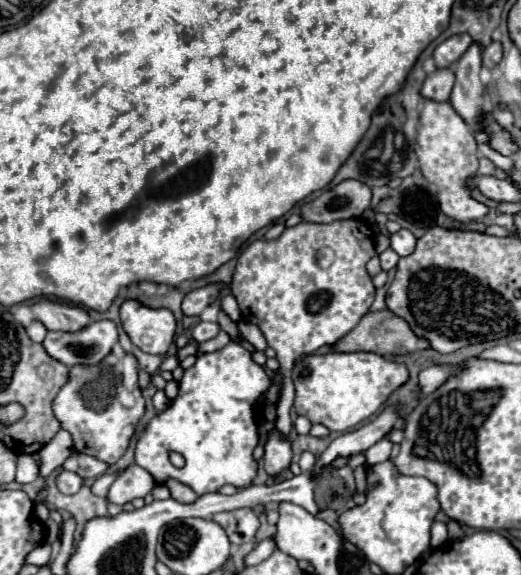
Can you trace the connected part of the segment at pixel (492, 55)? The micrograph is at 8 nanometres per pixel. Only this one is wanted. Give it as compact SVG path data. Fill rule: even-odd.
M492 41L492 43L482 51L482 65L488 67L488 69L492 69L492 67L496 67L496 65L500 63L500 59L502 59L502 43Z

